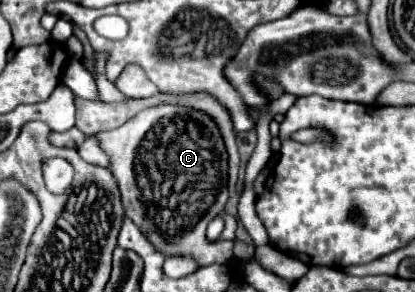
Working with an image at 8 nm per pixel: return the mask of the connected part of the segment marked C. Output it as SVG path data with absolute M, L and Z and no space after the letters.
M160 105L144 109L122 127L114 131L100 131L94 137L98 139L102 151L110 159L110 171L118 181L126 215L148 237L154 249L158 249L166 257L176 257L176 255L192 257L200 267L212 263L226 263L230 257L234 257L232 255L234 241L210 243L206 239L206 225L224 211L224 205L228 201L228 189L226 189L228 155L216 123L208 115L186 107Z

